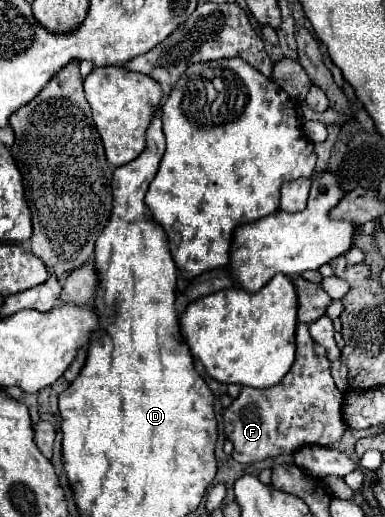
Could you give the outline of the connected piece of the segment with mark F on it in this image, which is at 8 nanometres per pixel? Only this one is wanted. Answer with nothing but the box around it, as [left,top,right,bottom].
[223,323,347,463]

